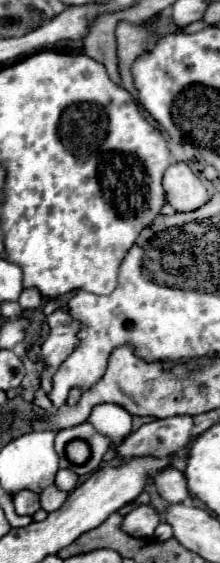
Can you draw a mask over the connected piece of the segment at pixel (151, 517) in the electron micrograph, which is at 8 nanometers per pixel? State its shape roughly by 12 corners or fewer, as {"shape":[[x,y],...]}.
{"shape":[[138,506],[124,516],[122,530],[134,538],[152,538],[160,514]]}

